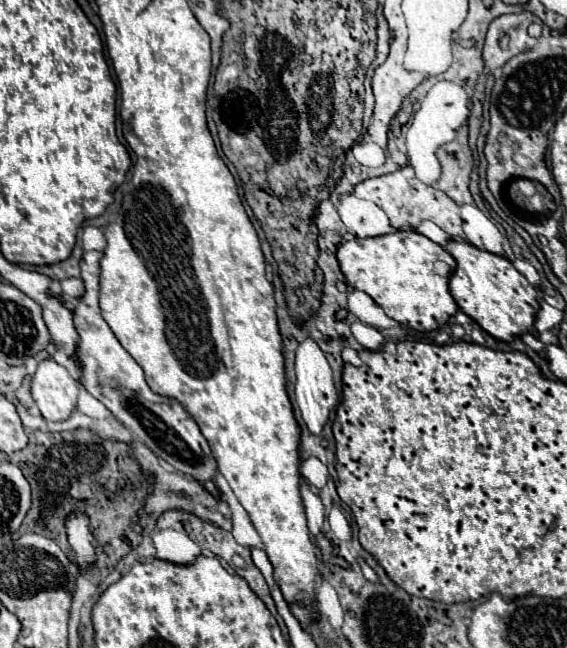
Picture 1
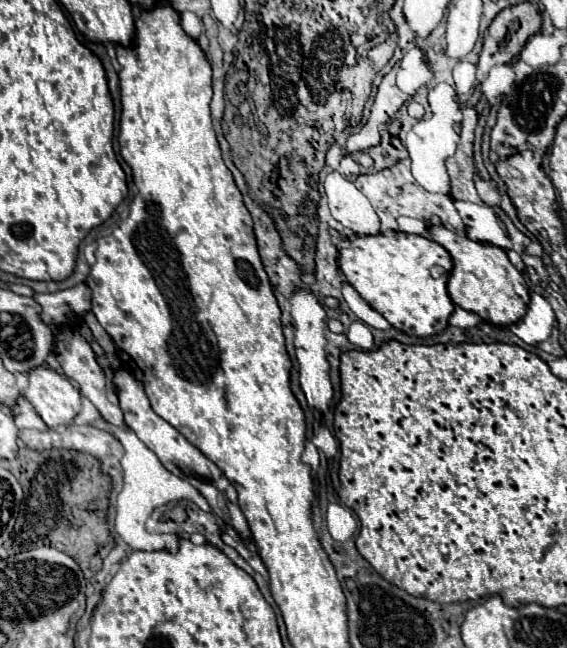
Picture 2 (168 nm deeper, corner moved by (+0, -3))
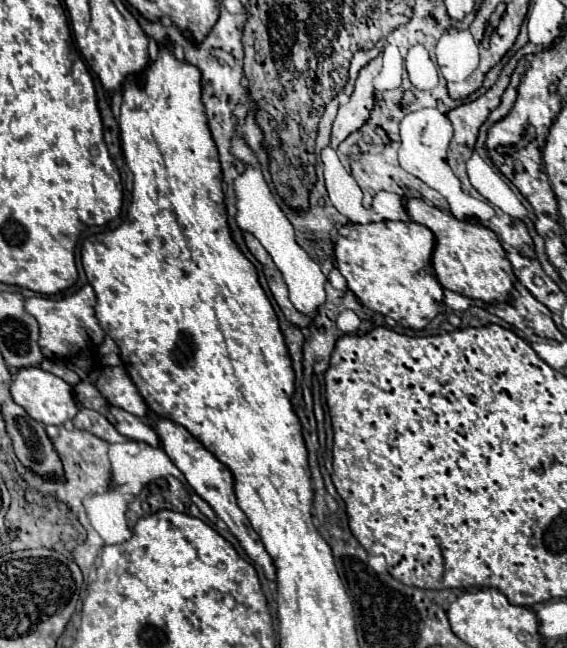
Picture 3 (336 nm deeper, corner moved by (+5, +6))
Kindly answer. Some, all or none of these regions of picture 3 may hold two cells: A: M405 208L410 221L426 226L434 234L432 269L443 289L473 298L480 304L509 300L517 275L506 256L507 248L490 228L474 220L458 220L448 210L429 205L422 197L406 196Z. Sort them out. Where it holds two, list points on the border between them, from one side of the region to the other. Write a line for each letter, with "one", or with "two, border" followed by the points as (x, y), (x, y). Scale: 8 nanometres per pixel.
A: one

